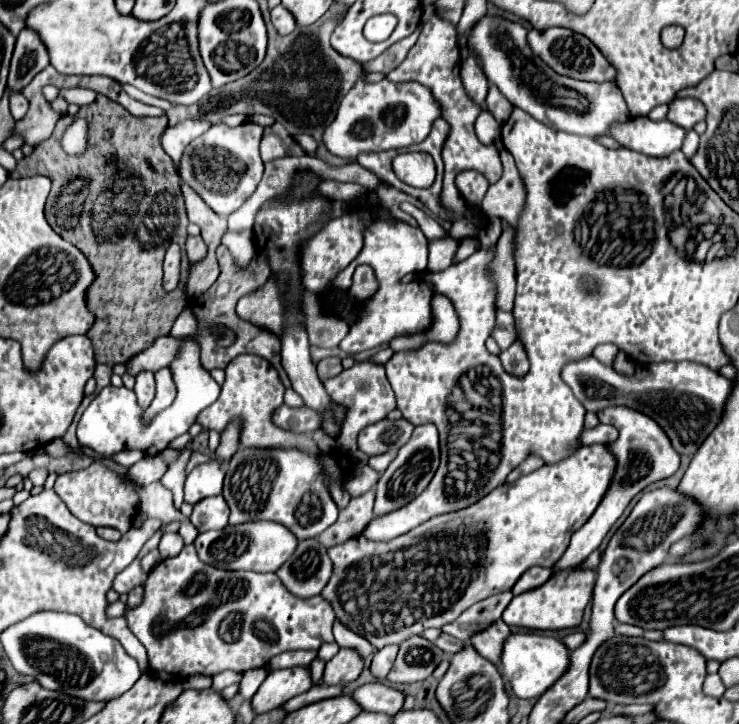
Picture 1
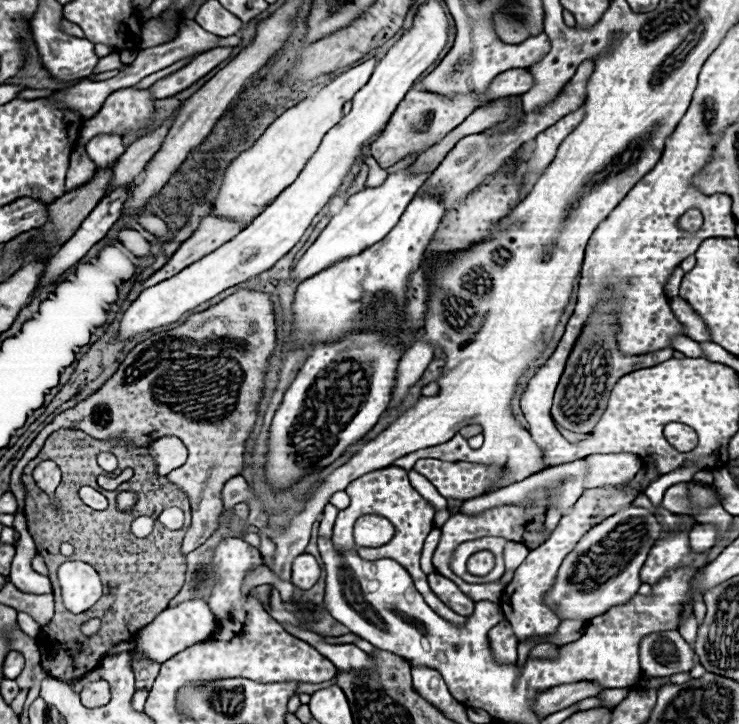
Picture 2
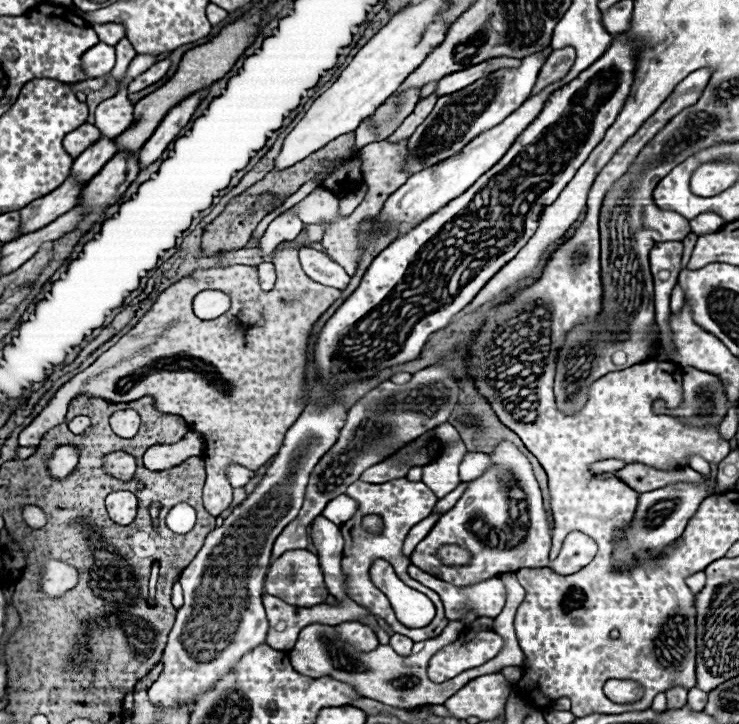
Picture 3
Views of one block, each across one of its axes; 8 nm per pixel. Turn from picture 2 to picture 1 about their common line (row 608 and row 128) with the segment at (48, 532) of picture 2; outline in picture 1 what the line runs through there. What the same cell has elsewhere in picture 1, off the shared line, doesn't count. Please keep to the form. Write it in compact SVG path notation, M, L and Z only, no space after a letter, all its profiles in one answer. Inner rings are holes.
M98 96L96 102L80 108L80 118L88 120L88 148L80 156L68 156L60 148L60 136L64 128L72 124L74 118L68 114L62 116L56 124L54 134L40 142L30 156L18 162L16 170L10 172L12 178L26 178L32 174L42 174L52 180L52 192L46 204L48 224L68 242L84 252L90 260L96 280L88 290L88 306L96 314L94 326L88 330L88 338L94 344L96 362L128 362L132 356L140 354L148 348L156 338L168 336L174 320L188 304L186 278L188 278L188 258L184 252L186 242L186 210L184 198L180 192L180 176L174 168L172 158L162 150L160 136L164 126L168 126L166 116L158 118L136 118L120 104L112 102L106 96ZM68 204L78 204L78 210L66 210ZM176 242L182 248L182 278L180 286L174 292L166 292L162 288L162 260L166 248Z

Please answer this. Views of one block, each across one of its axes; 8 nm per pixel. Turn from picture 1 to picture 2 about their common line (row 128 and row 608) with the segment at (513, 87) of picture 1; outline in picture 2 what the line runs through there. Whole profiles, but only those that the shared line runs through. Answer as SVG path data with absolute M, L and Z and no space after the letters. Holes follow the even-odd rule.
M630 506L594 526L568 554L558 570L552 590L546 594L546 604L552 606L564 620L594 618L608 612L612 606L628 602L640 586L640 568L654 542L662 536L662 524L646 508Z

